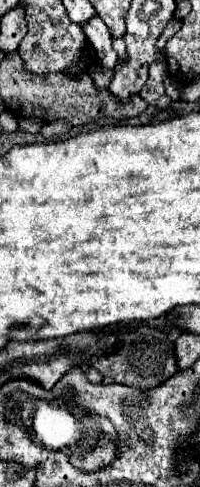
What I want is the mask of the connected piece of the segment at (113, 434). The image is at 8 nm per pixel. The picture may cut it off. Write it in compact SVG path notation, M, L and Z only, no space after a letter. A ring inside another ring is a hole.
M89 413L101 427L103 435L101 439L97 441L97 445L85 453L83 457L71 457L71 463L83 471L97 471L99 467L105 467L109 465L113 459L115 459L115 439L117 439L117 431L115 427L111 425L109 419L105 417L99 417L99 415L93 415Z

